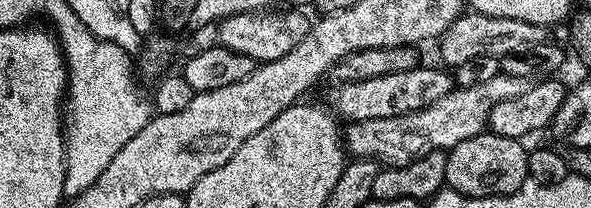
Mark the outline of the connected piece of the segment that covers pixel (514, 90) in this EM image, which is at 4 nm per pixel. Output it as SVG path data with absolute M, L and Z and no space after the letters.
M498 74L484 85L458 87L451 90L440 101L420 109L416 113L407 113L400 117L376 117L376 121L350 123L344 131L344 147L354 159L372 159L383 168L403 167L416 161L421 155L433 151L449 152L460 141L476 137L487 130L490 114L500 101L508 97L520 97L528 86L527 80Z

